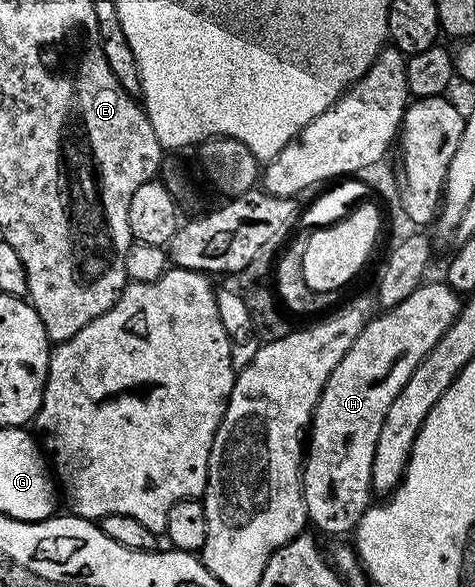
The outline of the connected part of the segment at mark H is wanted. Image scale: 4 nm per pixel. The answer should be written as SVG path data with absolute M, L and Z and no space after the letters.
M426 281L406 297L399 305L374 314L366 323L363 333L355 337L355 345L347 349L343 361L335 365L327 385L322 389L317 406L313 408L311 426L307 431L307 450L303 455L301 469L301 488L305 498L305 514L308 522L329 535L345 535L356 528L363 513L371 505L371 461L375 461L375 441L379 441L379 429L383 429L383 417L391 401L399 394L399 389L407 385L407 377L415 373L419 361L443 333L447 333L455 318L455 292L448 283Z

